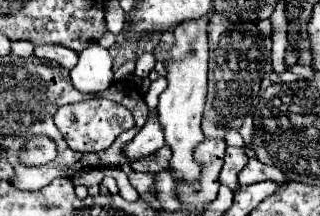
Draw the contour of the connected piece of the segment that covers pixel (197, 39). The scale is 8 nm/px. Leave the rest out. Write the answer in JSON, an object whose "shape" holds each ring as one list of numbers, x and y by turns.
{"shape":[[197,18,197,20,185,20,175,26,175,42,169,50,169,60,165,60,167,66,167,82,169,86,159,96,159,120,165,132,165,144,171,146,173,158,171,168,177,176,183,176,183,180,191,182,199,176,199,164,193,160,193,150,203,140,201,132,201,114,205,106,205,94,207,94,207,62,209,62,209,46,207,46,207,26,209,18]]}

